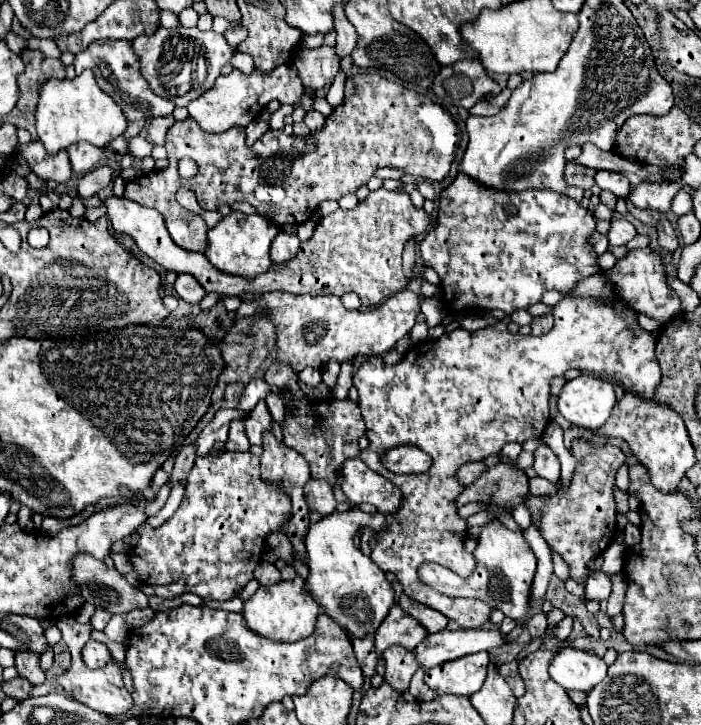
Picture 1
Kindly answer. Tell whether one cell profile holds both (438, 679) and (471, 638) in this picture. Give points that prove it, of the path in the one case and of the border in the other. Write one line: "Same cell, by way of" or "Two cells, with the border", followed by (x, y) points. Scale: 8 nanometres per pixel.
Two cells, with the border (425, 670), (434, 670), (436, 667), (442, 666), (442, 663), (461, 659), (466, 655), (472, 655), (472, 653), (488, 652)

